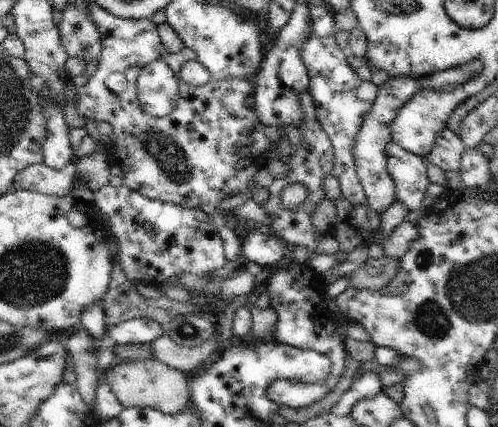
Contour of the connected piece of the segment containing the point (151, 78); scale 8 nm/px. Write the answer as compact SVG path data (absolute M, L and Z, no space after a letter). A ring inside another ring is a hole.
M153 61L139 72L136 93L142 109L147 114L164 117L176 107L180 99L176 75L161 61Z

